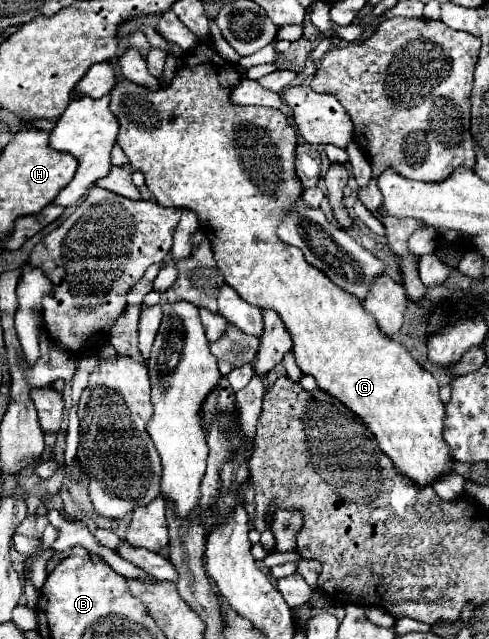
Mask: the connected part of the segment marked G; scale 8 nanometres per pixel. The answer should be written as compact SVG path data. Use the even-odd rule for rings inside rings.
M201 41L193 51L189 51L183 59L181 59L181 67L173 79L173 83L169 87L159 87L157 91L147 91L145 87L141 85L135 85L127 79L119 81L109 97L111 97L111 111L117 115L119 119L119 135L117 135L117 145L123 149L123 153L129 157L129 163L133 169L137 171L143 171L145 173L145 183L147 183L147 189L155 195L157 203L163 205L163 207L183 207L183 209L193 209L197 211L199 215L199 223L201 223L201 229L205 231L205 235L209 237L211 245L213 245L213 253L215 253L215 261L217 261L217 267L221 269L225 281L229 287L233 287L247 303L259 307L259 309L273 309L279 313L279 317L283 319L283 323L287 325L289 333L291 333L291 339L293 339L293 355L297 359L297 365L299 369L305 373L305 375L313 375L319 389L323 389L325 393L329 393L331 397L335 397L337 401L341 401L347 409L351 409L353 413L357 413L357 417L361 417L361 421L365 421L365 425L371 429L371 433L375 435L377 443L379 443L379 449L391 457L393 465L397 467L397 471L405 473L409 479L413 479L419 487L425 487L425 485L431 485L437 477L441 477L443 473L451 471L451 465L453 465L453 459L449 455L449 449L447 449L447 443L443 441L443 421L445 421L445 405L441 403L439 399L439 385L435 381L435 377L423 369L413 357L411 353L407 351L407 347L403 343L397 343L393 339L389 339L385 333L381 333L377 321L363 309L361 301L357 301L357 297L353 297L351 293L347 291L341 291L341 287L337 287L333 281L329 281L329 277L325 273L321 273L319 269L311 267L303 253L297 249L297 247L291 247L287 243L283 243L279 237L277 237L277 227L279 227L279 221L281 217L285 215L285 211L289 211L289 207L297 201L297 195L301 191L301 181L295 173L295 145L297 145L297 133L295 129L287 123L285 115L279 111L279 109L257 109L257 107L235 107L231 101L229 101L229 93L231 89L239 83L239 77L237 73L233 71L233 65L227 63L225 59L221 59L217 55L217 51L211 47L211 41Z

